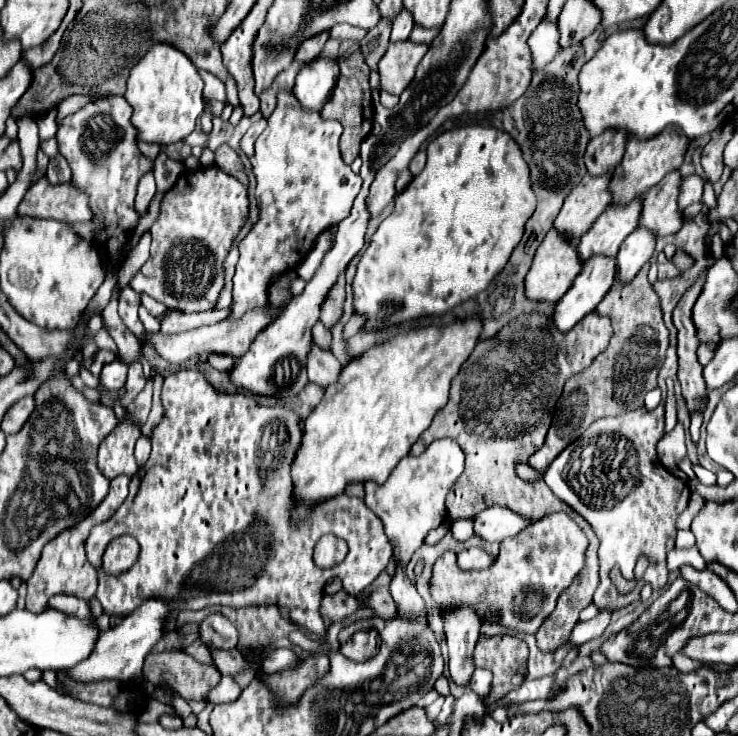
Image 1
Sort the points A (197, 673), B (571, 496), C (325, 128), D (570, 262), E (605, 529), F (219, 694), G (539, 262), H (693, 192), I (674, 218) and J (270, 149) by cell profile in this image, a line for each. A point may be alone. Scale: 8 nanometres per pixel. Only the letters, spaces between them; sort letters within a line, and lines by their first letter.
A
B E
C J
D G
F
H
I

